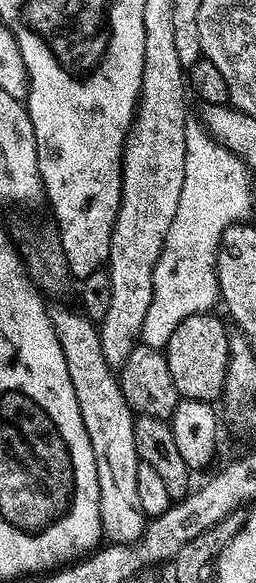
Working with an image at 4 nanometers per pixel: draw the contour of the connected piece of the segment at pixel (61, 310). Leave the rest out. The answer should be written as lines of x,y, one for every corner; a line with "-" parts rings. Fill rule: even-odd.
52,303
47,306
48,318
50,323
54,327
56,332
56,344
62,347
62,355
64,356
64,369
70,371
70,383
74,383
74,395
78,399
78,411
82,411
82,423
86,427
86,435
90,435
90,447
94,447
94,459
96,460
96,466
98,467
98,477
96,478
96,491
98,494
98,521
104,529
108,532
107,540
112,543
127,543
130,541
136,541
144,533
144,526
146,524
146,518
144,512
140,510
140,503
138,501
138,467
140,466
141,459
136,450
136,444
134,443
134,423
136,417
133,414
132,409
126,403
126,399
122,395
120,390
120,383
117,374
106,363
106,355
102,355
102,343
100,342
99,328
94,324
89,317
85,317
83,312
79,308
73,307
71,309
68,305
56,305
60,303

